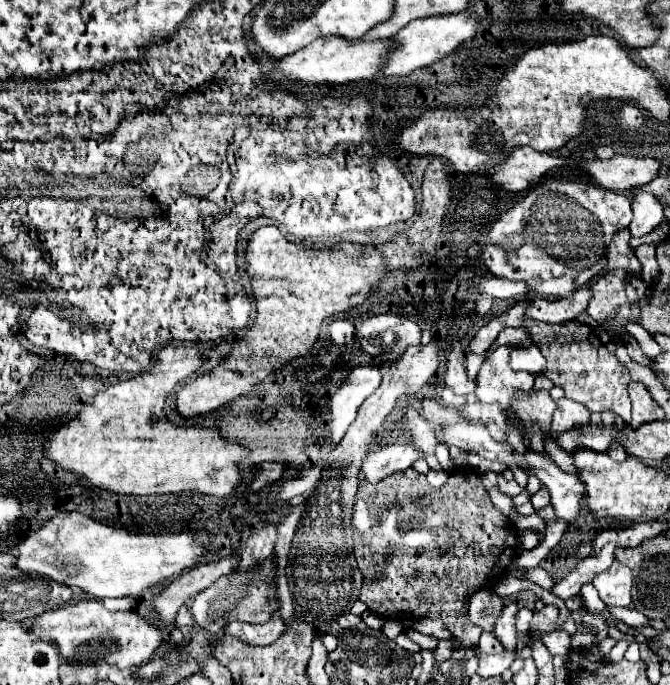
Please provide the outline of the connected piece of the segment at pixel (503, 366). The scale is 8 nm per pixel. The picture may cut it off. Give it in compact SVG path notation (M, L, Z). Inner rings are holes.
M501 345L481 365L481 371L475 379L475 395L481 403L497 401L503 409L511 411L511 397L515 389L529 391L533 387L533 373L513 371L509 365L511 351L515 349L519 349L519 345Z

